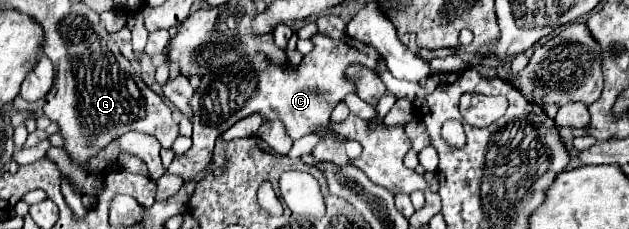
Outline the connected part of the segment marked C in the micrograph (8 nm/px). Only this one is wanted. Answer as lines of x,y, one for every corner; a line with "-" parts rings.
316,35
312,41
316,49
304,55
302,63
294,65
292,71
274,71
274,65
270,65
266,57
254,53
254,57
242,57
242,61
234,61
234,65
228,65
218,73
206,75
190,99
194,113
194,143
186,155
174,157
168,171
184,177
184,181
190,181
212,159
212,149
218,135
250,115
262,115
264,121
282,121
292,139
300,139
314,129
326,129
326,113
332,113
332,109
348,94
356,93
354,81
346,79
348,65
358,63
378,75
376,65
380,61
380,53
352,37
332,39
326,35

